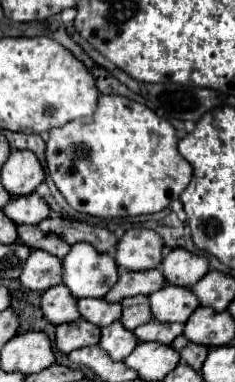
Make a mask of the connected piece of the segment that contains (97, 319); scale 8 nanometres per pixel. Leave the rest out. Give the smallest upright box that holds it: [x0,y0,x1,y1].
[76,299,122,327]

